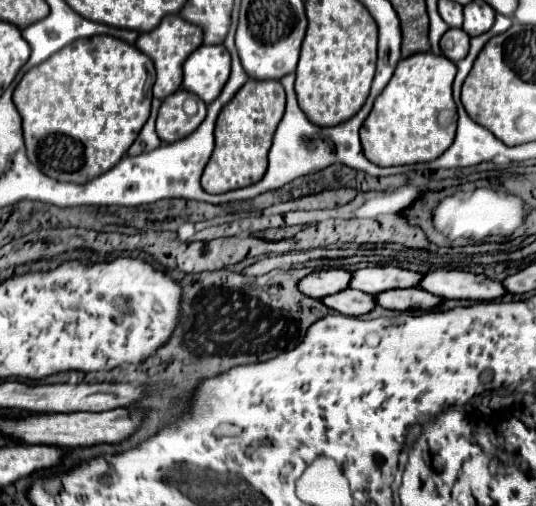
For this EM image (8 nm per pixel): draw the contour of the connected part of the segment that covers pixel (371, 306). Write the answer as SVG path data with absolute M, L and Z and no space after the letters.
M347 288L339 294L327 296L327 298L323 298L323 302L331 310L345 314L345 316L363 316L377 308L377 302L371 294L363 294L361 290L351 290L351 288Z

